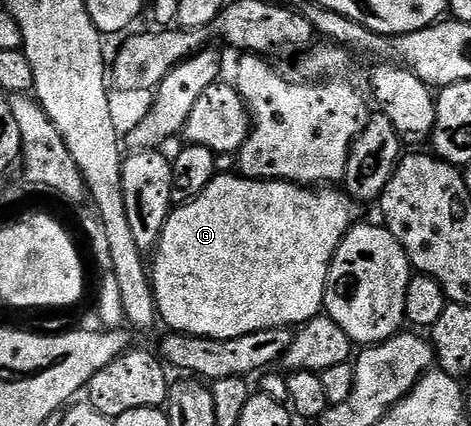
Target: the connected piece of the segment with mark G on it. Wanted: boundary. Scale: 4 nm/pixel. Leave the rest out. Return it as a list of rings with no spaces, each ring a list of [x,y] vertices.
[[[238,173],[222,174],[215,174],[214,179],[204,189],[204,193],[175,206],[166,219],[162,236],[152,255],[152,282],[161,322],[167,323],[170,331],[182,331],[185,335],[199,335],[209,339],[231,339],[244,337],[244,333],[260,333],[260,329],[276,329],[277,327],[294,329],[321,316],[326,302],[326,282],[330,263],[334,259],[336,249],[342,244],[342,239],[356,223],[354,200],[342,189],[315,189],[310,185],[283,183],[277,179],[248,179]]]

